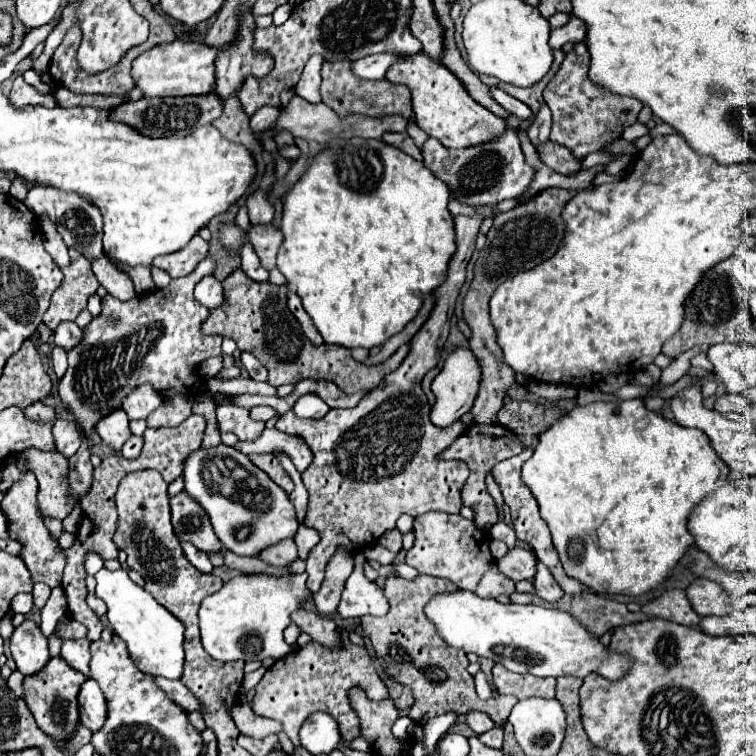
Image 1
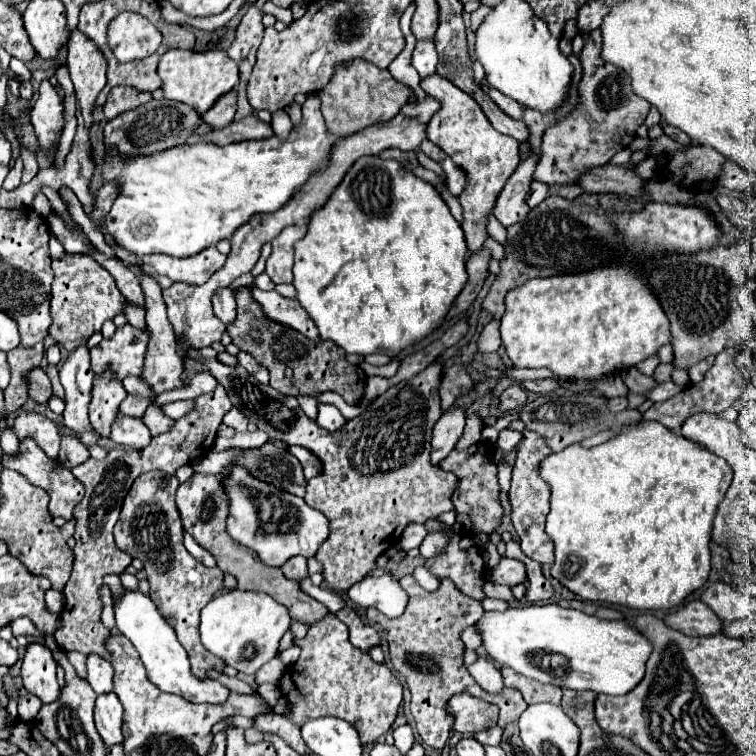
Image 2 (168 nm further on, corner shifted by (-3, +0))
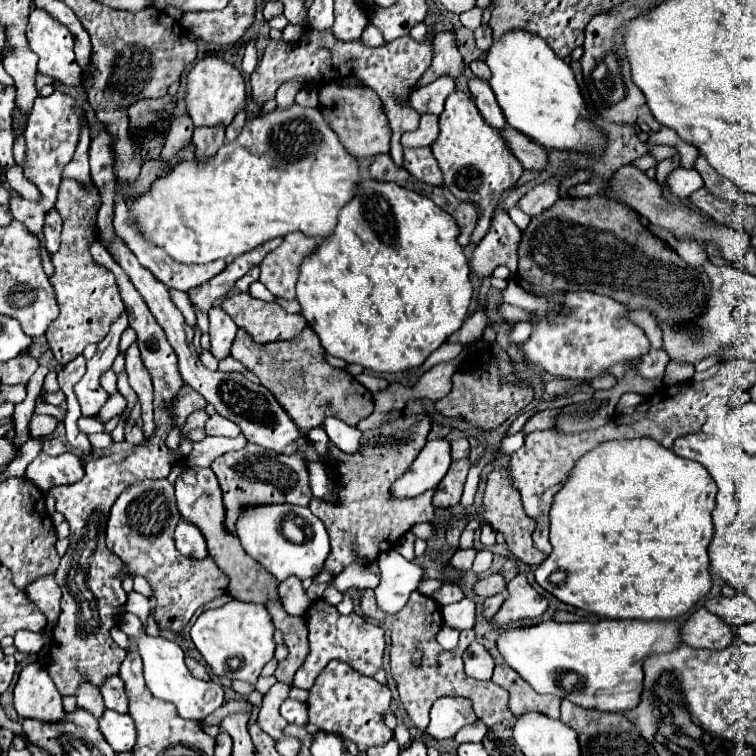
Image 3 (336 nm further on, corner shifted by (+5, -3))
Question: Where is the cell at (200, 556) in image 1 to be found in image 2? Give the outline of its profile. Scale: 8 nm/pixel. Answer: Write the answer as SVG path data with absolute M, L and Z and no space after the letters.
M185 534L185 548L189 550L189 554L195 558L195 560L199 560L201 564L205 564L205 566L209 566L209 568L213 568L215 566L215 560L213 560L213 556L205 550L205 548L201 548L189 534Z

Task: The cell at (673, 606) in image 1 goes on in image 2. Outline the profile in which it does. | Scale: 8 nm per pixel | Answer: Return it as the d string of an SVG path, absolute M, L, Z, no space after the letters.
M691 600L677 608L675 612L665 614L663 622L689 636L719 634L723 628L723 622L717 618L717 614L709 610L701 600Z

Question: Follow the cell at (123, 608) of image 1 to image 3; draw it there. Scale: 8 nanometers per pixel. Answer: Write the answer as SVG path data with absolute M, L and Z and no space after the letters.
M125 613L121 617L121 623L119 623L119 629L125 631L131 641L137 643L139 647L139 655L143 659L143 667L145 667L145 683L149 687L149 691L163 699L163 701L169 701L177 707L177 713L183 717L183 719L193 719L193 721L201 721L205 719L207 715L211 715L215 709L219 709L223 705L223 697L225 697L225 691L219 683L215 681L201 681L197 677L193 677L183 661L185 653L183 649L173 643L173 641L167 641L163 637L151 637L147 635L143 629L141 629L141 619L137 615L131 615L131 613Z

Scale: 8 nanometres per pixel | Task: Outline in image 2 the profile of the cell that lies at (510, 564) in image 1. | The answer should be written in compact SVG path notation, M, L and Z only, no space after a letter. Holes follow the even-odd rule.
M503 556L495 568L489 574L489 580L493 584L517 586L517 584L521 584L521 582L527 580L527 568L525 568L525 564L521 560ZM495 568L497 568L497 572L495 572Z

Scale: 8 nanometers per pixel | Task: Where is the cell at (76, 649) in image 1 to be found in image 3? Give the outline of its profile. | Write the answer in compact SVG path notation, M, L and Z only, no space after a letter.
M117 675L105 681L105 687L101 687L101 695L105 699L107 709L117 713L127 713L127 695L123 691L123 681Z

